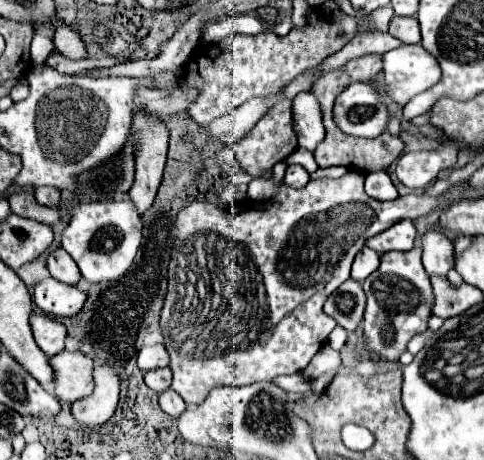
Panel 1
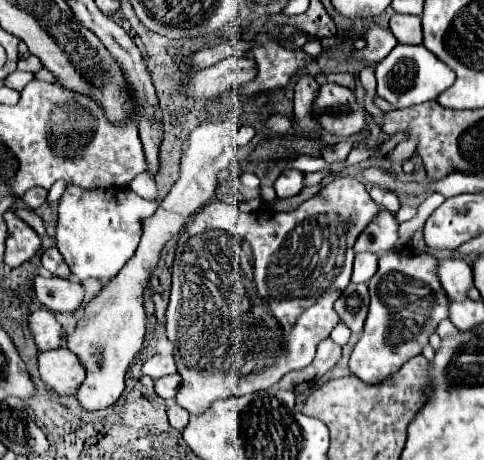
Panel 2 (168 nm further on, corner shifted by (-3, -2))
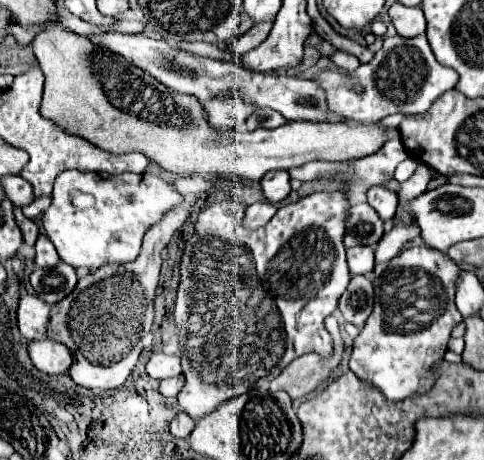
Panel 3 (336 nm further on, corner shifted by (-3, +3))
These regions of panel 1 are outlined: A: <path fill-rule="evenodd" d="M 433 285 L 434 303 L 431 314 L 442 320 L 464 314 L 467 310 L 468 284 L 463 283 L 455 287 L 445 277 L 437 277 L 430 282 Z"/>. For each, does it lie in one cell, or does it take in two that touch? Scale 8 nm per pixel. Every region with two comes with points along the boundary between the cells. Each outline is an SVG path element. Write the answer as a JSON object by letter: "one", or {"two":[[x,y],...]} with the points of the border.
{"A":"one"}

